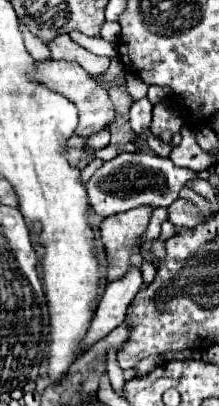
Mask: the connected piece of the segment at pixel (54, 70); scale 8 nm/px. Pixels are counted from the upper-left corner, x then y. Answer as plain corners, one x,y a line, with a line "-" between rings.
43,60
43,62
37,62
37,72
33,76
37,76
37,80
41,84
45,84
51,90
63,94
65,98
69,98
77,106
77,110
79,110
79,126
77,126
75,134
87,138
87,136
93,136
93,134
97,134
101,130
107,130
115,122
115,110
113,110
113,104
109,100
107,90
93,76
89,76
77,62

